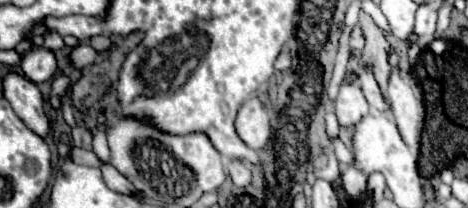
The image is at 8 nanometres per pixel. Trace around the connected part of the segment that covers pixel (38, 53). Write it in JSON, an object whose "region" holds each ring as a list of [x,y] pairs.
{"region":[[[35,46],[33,50],[29,50],[27,54],[23,54],[23,62],[21,62],[21,68],[25,72],[25,76],[39,84],[39,82],[45,82],[45,80],[51,80],[57,64],[55,64],[55,56],[51,50],[47,48],[39,48]]]}

